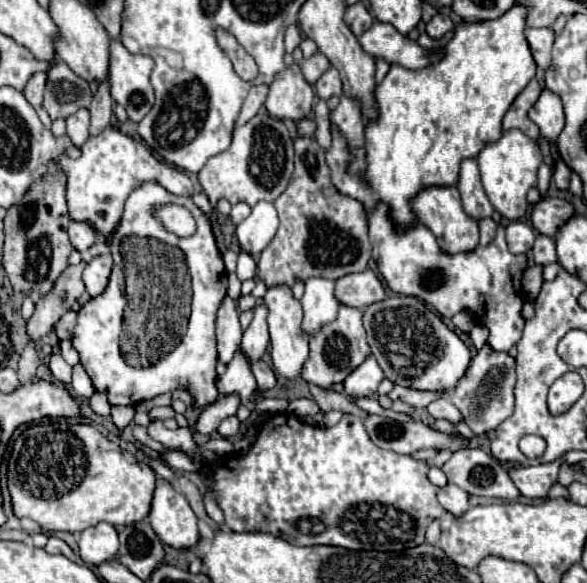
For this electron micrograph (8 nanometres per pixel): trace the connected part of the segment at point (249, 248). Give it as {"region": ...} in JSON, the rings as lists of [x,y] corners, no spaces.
{"region":[[[260,201],[252,207],[252,213],[240,225],[236,225],[236,237],[240,241],[242,251],[258,255],[276,235],[276,229],[278,215],[274,205],[268,201]]]}

